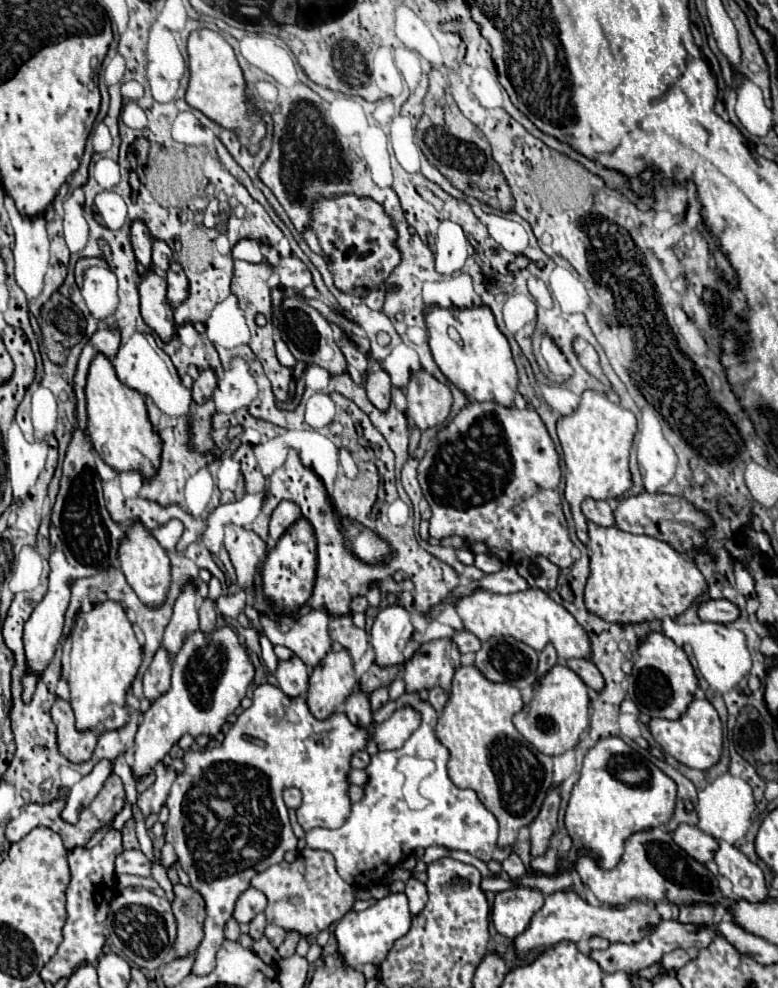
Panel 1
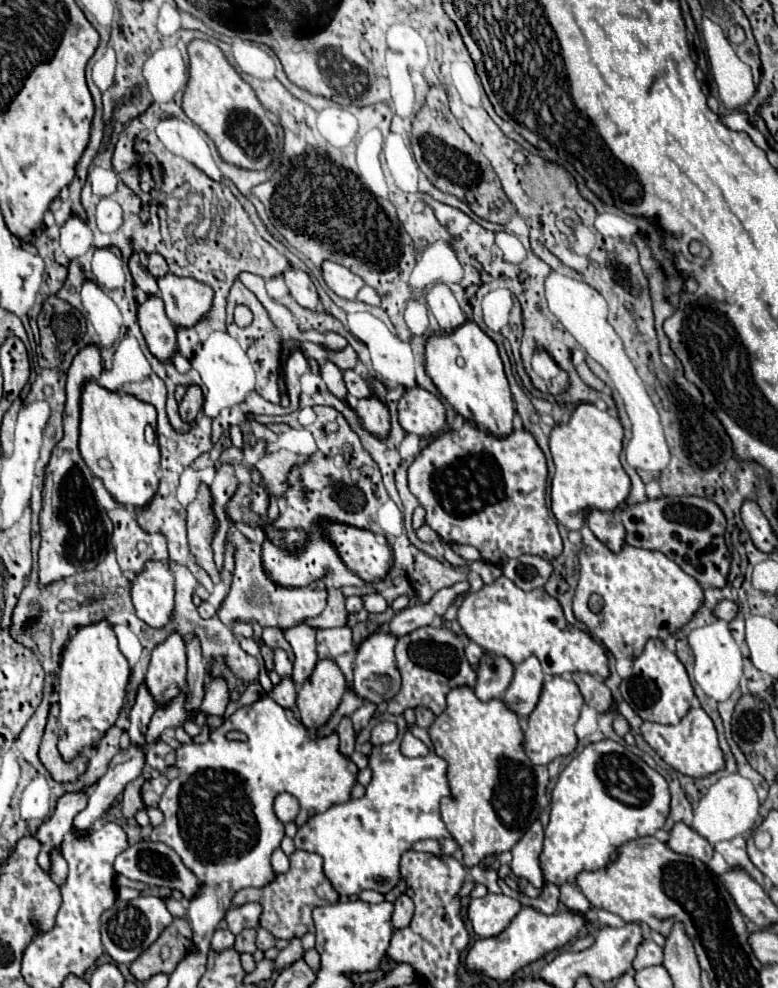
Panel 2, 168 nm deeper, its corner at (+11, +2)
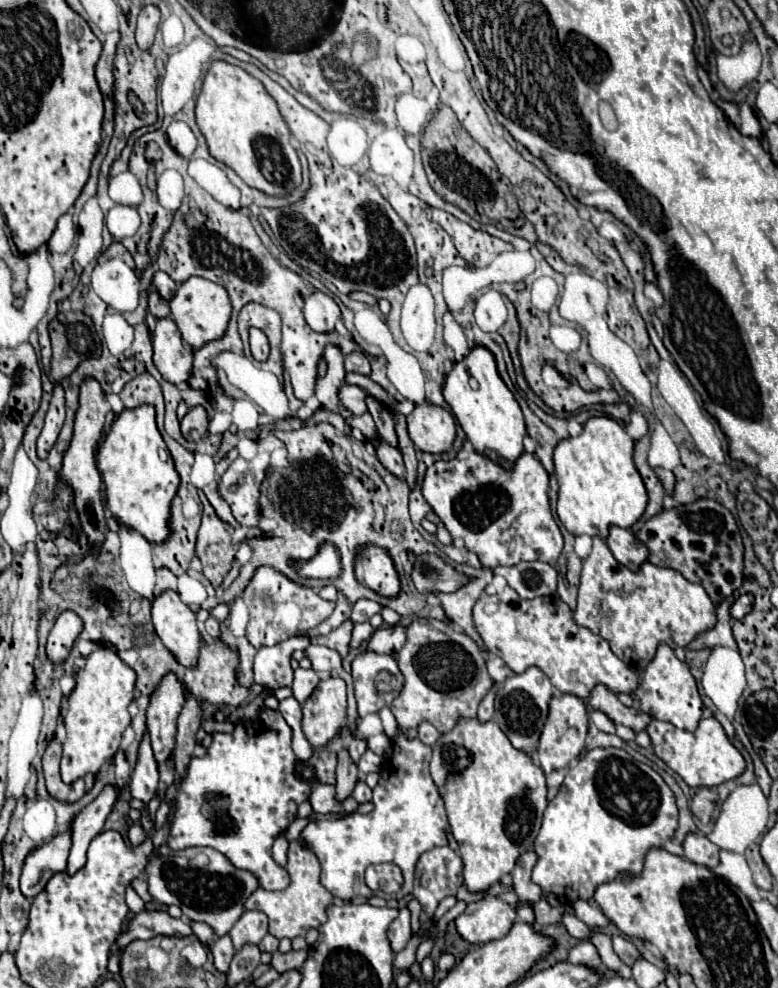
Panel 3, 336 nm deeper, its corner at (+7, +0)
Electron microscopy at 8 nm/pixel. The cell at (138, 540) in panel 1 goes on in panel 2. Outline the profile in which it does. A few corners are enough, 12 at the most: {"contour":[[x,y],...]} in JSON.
{"contour":[[148,562],[132,582],[138,618],[164,628],[174,610],[174,576]]}

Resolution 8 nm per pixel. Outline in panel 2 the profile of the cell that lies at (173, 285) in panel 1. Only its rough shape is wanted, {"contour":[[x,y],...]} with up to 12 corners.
{"contour":[[158,278],[166,316],[192,328],[212,310],[214,290],[194,278]]}

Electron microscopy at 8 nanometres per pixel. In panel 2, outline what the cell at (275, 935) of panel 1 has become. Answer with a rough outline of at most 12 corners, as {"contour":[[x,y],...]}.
{"contour":[[256,928],[258,950],[268,950],[274,946],[276,938],[264,930]]}

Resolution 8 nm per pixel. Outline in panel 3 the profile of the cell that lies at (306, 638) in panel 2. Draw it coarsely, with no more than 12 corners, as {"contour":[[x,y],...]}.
{"contour":[[314,670],[294,672],[294,698],[306,702],[320,678]]}

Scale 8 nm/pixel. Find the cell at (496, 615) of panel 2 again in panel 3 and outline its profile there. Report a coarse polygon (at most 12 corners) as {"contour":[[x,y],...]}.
{"contour":[[558,596],[474,604],[486,650],[588,700],[638,686]]}

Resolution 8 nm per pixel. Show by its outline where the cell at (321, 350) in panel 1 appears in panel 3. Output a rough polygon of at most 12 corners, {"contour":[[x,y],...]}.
{"contour":[[344,382],[340,404],[356,416],[366,412],[366,392]]}

